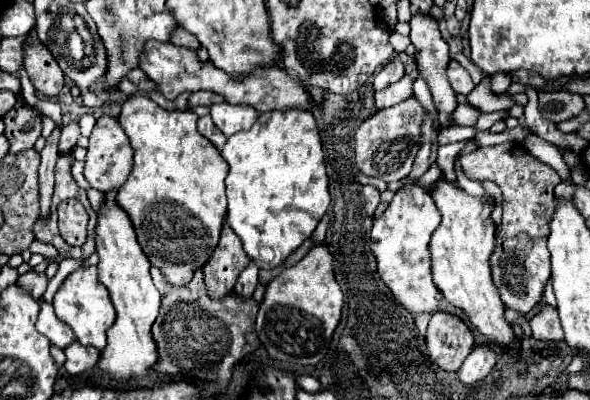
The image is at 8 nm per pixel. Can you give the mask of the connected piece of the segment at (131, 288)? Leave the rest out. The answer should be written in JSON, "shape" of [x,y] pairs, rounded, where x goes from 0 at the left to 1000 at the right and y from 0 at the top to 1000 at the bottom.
{"shape":[[[188,473],[178,483],[178,498],[168,518],[164,538],[164,568],[161,568],[161,608],[164,608],[164,638],[168,638],[168,703],[181,718],[188,753],[198,773],[198,803],[181,828],[181,868],[171,883],[168,918],[195,953],[215,953],[219,943],[242,943],[249,938],[249,923],[256,923],[263,903],[263,858],[256,853],[256,813],[269,783],[273,738],[263,723],[249,653],[249,638],[232,608],[225,558],[219,538],[198,513],[195,503],[198,473]]]}

